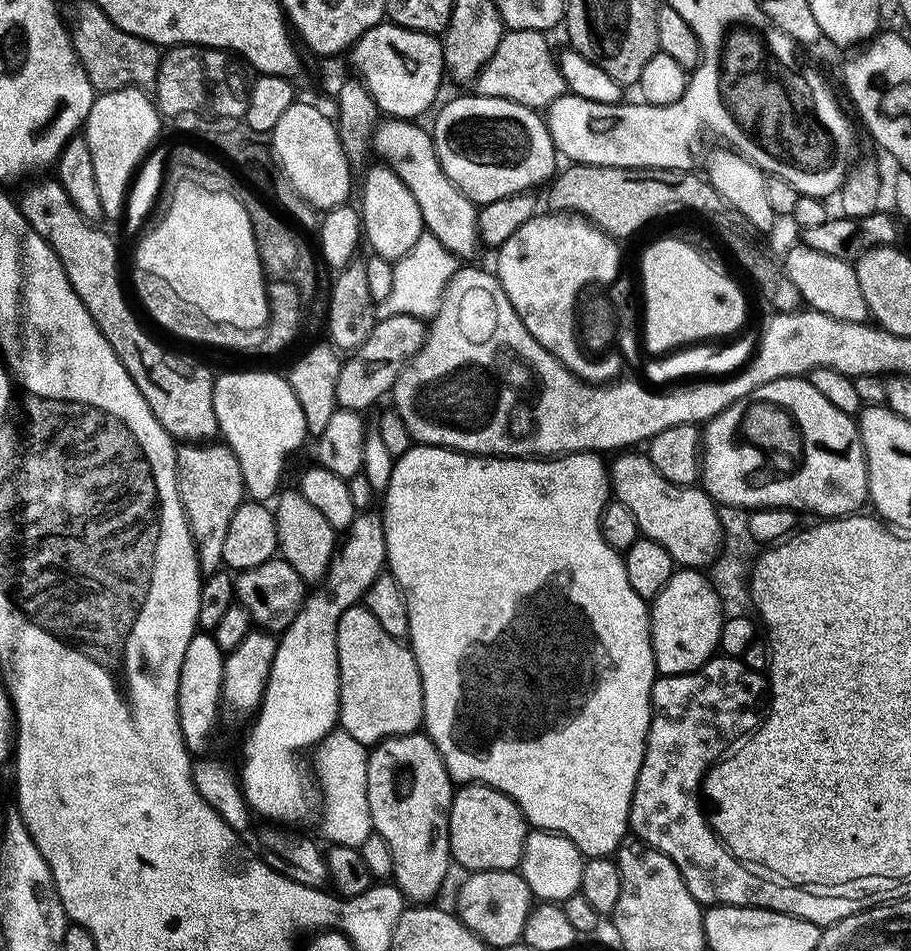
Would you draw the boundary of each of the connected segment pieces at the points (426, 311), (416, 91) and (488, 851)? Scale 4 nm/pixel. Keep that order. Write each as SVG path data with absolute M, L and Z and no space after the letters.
M424 235L402 259L394 264L394 290L390 298L378 306L381 317L389 316L419 316L431 318L440 309L440 303L444 301L444 291L448 283L458 271L458 257L453 252L446 250L446 246L437 244L431 235Z
M385 22L367 32L351 49L351 56L352 64L356 67L355 75L363 81L369 94L373 96L379 111L385 117L416 122L421 119L419 116L427 114L428 108L435 109L437 107L436 99L440 96L440 87L444 84L444 76L446 78L444 45L437 37L425 32L399 28L396 24Z
M469 784L457 791L450 814L450 846L453 861L461 864L465 873L517 871L529 835L523 810L505 792L485 784Z

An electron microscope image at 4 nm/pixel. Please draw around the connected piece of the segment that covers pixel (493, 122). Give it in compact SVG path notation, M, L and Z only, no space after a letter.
M469 94L461 100L452 100L435 113L436 129L430 135L436 144L436 154L449 180L477 206L509 200L512 196L531 193L539 184L547 185L557 175L556 144L548 129L545 117L539 111L515 104L509 100L486 98Z

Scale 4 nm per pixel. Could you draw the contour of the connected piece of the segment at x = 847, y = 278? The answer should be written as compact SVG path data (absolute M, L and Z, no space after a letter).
M799 246L789 254L786 271L790 282L798 286L801 301L811 311L821 312L847 324L869 323L868 303L862 294L862 286L858 282L855 267L849 261L828 257L824 253L819 253L818 250Z

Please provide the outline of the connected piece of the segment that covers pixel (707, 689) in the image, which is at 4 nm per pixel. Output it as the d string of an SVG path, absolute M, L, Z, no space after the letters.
M756 646L749 648L748 653L746 653L742 659L713 658L709 660L699 672L691 672L685 676L665 676L657 679L655 686L652 687L652 728L648 731L648 748L644 752L642 770L638 774L638 782L636 783L635 794L632 799L632 819L630 821L630 828L634 833L635 839L639 840L641 844L651 848L653 852L661 852L662 855L666 858L670 858L674 862L674 866L678 866L678 870L682 874L682 878L686 882L690 894L694 894L696 901L698 901L705 909L761 908L762 910L773 912L774 914L793 916L799 920L810 922L822 930L827 930L834 926L838 926L838 922L846 922L846 918L857 916L860 912L868 911L868 907L865 904L856 904L856 900L850 899L847 894L825 894L823 891L813 890L807 886L797 886L787 882L777 882L775 879L769 878L767 875L753 870L749 865L745 864L743 860L732 855L732 851L720 841L719 836L716 835L716 831L712 829L711 824L708 823L706 808L702 803L702 785L704 778L708 775L713 765L715 765L717 761L729 751L729 749L735 750L740 747L743 752L748 752L748 748L752 748L752 744L756 744L756 740L760 740L760 736L764 736L764 730L760 726L762 723L762 712L760 716L760 707L762 707L763 704L765 707L766 704L766 680L765 677L763 680L763 678L756 672L767 673L769 671L770 656L767 651L759 652L758 649L759 647Z

